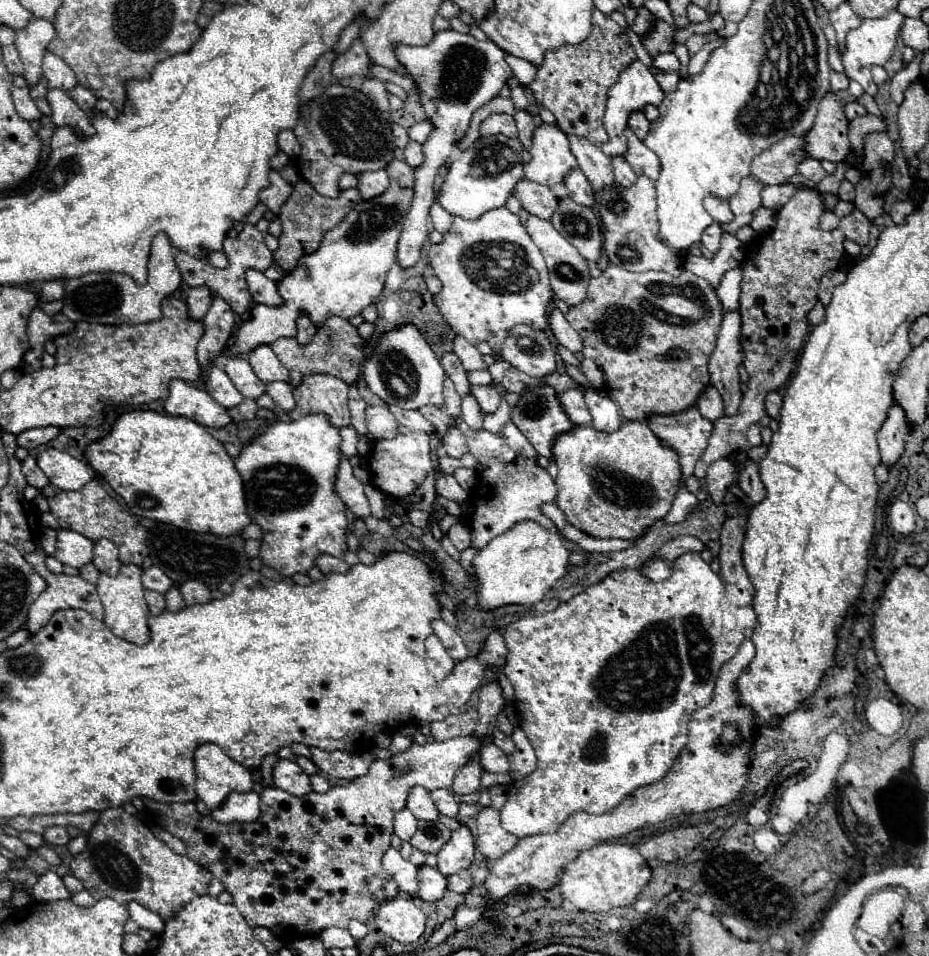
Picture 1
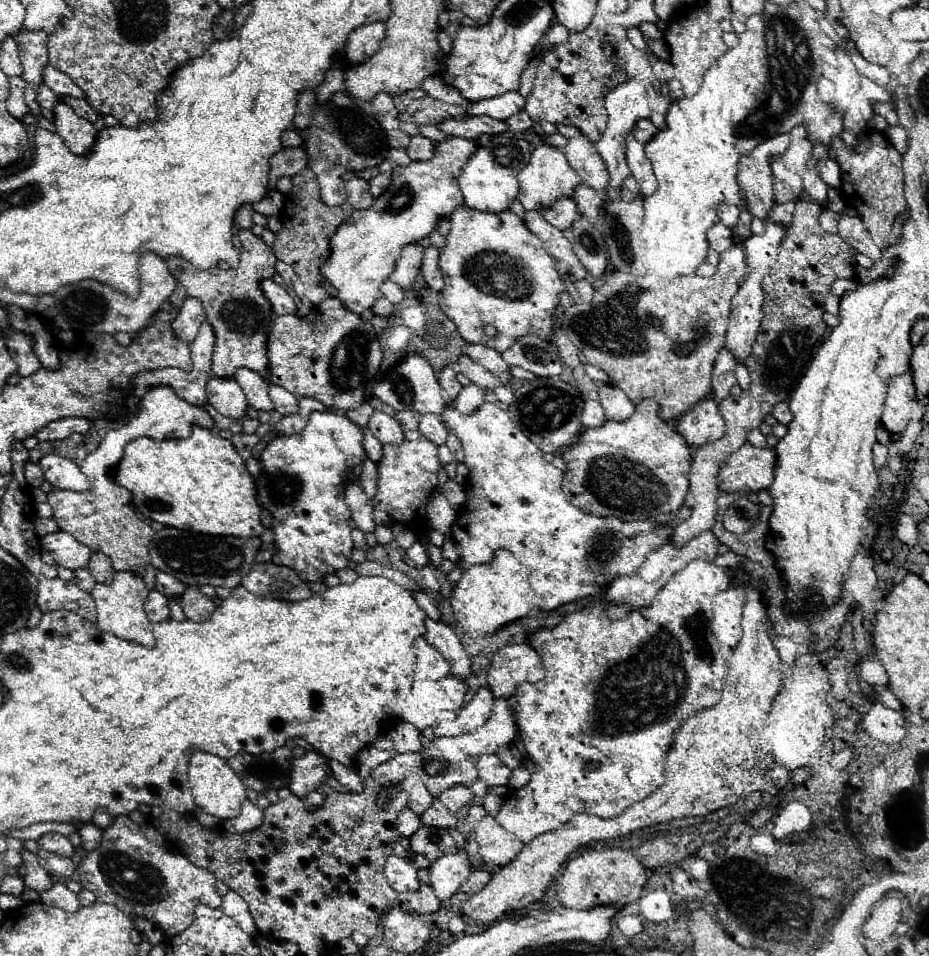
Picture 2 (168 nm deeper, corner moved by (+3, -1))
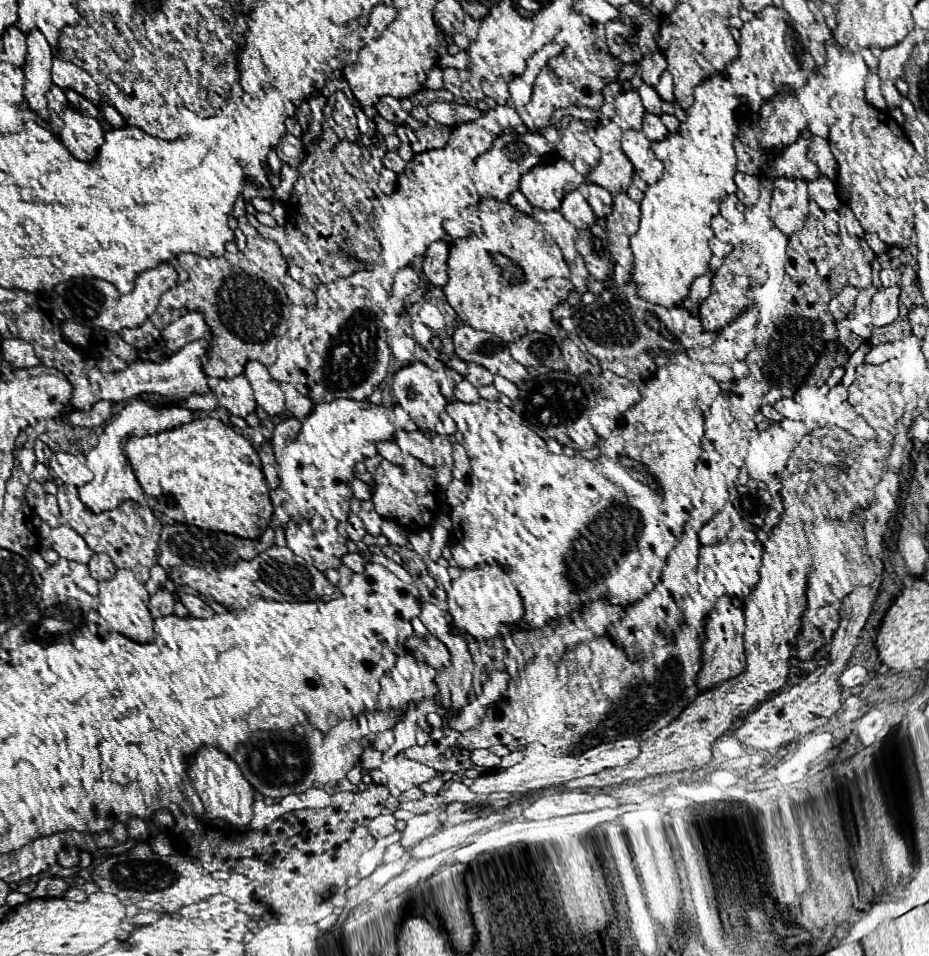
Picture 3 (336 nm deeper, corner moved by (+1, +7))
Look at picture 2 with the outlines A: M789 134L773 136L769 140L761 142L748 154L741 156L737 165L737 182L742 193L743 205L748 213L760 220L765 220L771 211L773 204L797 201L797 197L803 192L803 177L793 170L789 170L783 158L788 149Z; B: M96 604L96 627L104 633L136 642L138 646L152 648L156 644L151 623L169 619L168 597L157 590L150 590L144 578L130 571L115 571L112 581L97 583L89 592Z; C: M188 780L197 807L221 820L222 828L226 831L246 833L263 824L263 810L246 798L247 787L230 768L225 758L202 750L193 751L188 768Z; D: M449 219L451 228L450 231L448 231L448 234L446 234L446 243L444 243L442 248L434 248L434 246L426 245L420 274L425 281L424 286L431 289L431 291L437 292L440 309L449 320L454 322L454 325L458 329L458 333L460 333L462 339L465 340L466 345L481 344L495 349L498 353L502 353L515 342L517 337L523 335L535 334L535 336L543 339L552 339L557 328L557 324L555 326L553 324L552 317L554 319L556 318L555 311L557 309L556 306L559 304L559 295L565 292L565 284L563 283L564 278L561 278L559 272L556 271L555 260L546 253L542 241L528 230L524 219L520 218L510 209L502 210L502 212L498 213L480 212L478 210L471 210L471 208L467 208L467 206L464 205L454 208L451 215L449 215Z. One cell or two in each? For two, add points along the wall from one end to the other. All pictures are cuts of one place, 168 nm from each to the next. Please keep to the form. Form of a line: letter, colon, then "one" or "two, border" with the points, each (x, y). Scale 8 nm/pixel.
A: two, border (782, 155), (774, 155), (768, 161), (772, 175), (772, 190), (775, 202)
B: two, border (149, 591), (143, 601), (143, 610), (150, 623)
C: two, border (247, 799), (241, 804), (240, 811), (236, 815), (222, 822)
D: two, border (437, 248), (437, 264), (443, 281), (443, 285), (437, 292)

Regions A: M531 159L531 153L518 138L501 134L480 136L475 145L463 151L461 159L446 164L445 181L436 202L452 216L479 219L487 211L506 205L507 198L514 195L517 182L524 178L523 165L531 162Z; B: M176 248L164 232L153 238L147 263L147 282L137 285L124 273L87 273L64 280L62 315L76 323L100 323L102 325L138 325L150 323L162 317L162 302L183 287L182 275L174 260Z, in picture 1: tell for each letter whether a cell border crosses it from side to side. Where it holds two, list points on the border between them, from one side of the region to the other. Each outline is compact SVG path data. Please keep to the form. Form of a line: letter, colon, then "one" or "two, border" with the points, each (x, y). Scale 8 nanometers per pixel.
A: one
B: one

